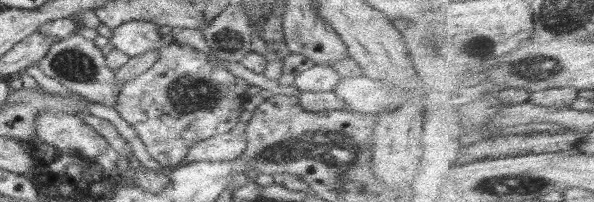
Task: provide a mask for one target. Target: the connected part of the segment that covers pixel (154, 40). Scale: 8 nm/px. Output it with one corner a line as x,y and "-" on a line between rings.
127,21
111,30
113,38
109,39
110,43
129,57
158,49
165,43
159,26
149,21

